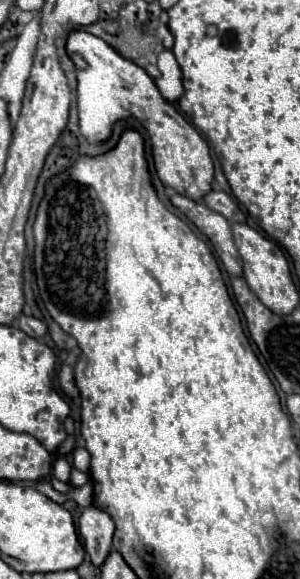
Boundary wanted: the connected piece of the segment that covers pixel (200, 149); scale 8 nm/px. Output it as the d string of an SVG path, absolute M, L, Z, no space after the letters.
M83 29L69 33L65 49L77 73L77 109L81 135L89 143L101 143L111 137L113 125L117 121L137 119L147 129L151 139L155 171L163 185L193 201L203 199L203 195L211 191L213 181L209 147L197 129L169 101L161 97L153 79L139 65L121 57L109 43Z

